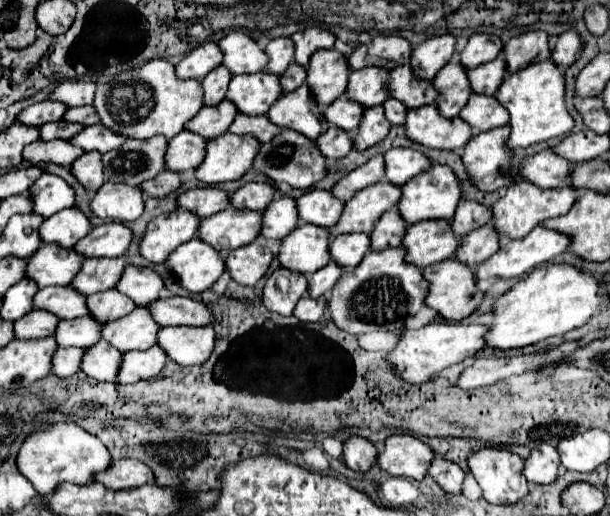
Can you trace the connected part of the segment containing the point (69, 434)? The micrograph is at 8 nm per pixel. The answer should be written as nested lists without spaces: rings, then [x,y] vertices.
[[[57,423],[33,433],[25,439],[17,457],[19,471],[33,483],[41,497],[49,497],[61,483],[89,485],[95,481],[95,473],[107,471],[111,463],[113,457],[107,447],[95,435],[73,423]]]

